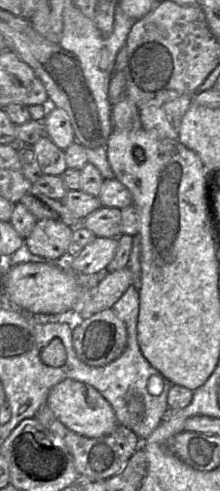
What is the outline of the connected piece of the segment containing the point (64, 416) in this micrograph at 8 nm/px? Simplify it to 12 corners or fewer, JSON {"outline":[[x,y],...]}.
{"outline":[[63,380],[45,404],[85,437],[119,425],[110,403],[84,382]]}

